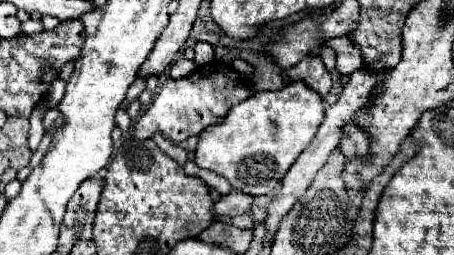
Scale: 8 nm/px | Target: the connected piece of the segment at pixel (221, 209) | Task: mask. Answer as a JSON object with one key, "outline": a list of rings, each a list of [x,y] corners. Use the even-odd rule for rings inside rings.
{"outline":[[[231,190],[227,196],[221,196],[219,202],[215,202],[213,212],[215,216],[237,216],[237,214],[245,214],[247,208],[251,208],[253,196],[243,194],[239,190]]]}

